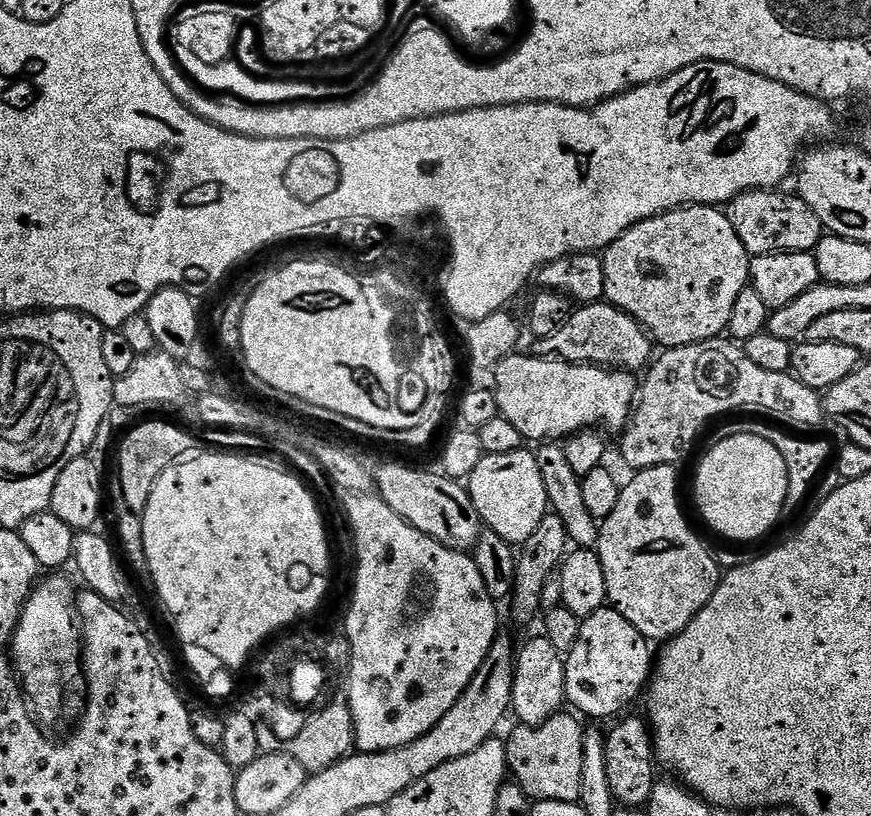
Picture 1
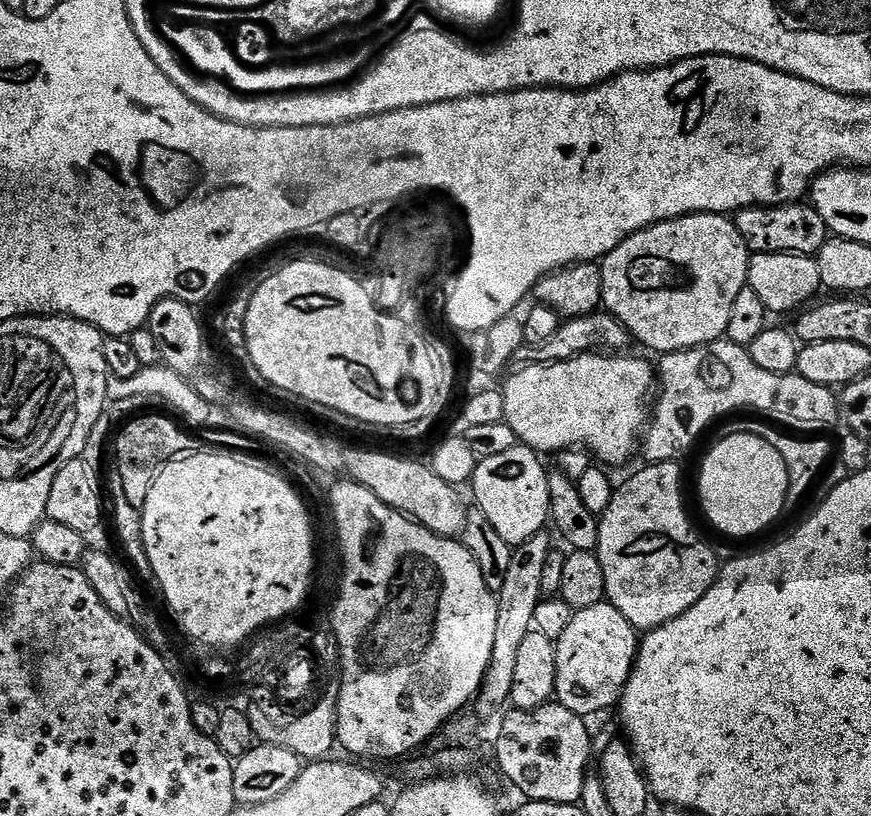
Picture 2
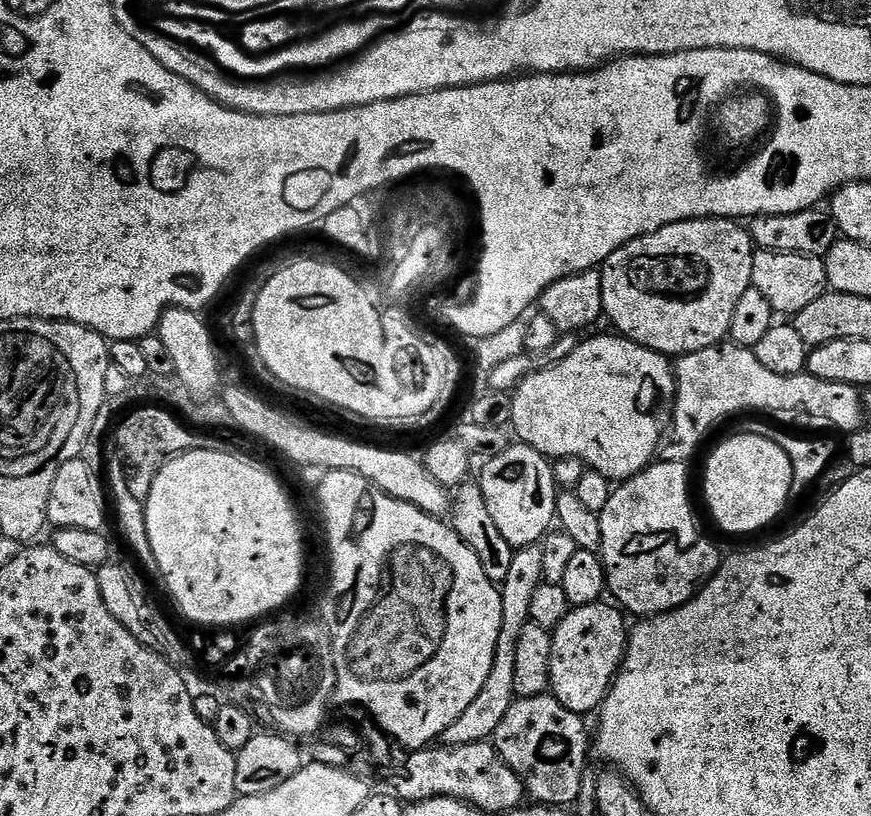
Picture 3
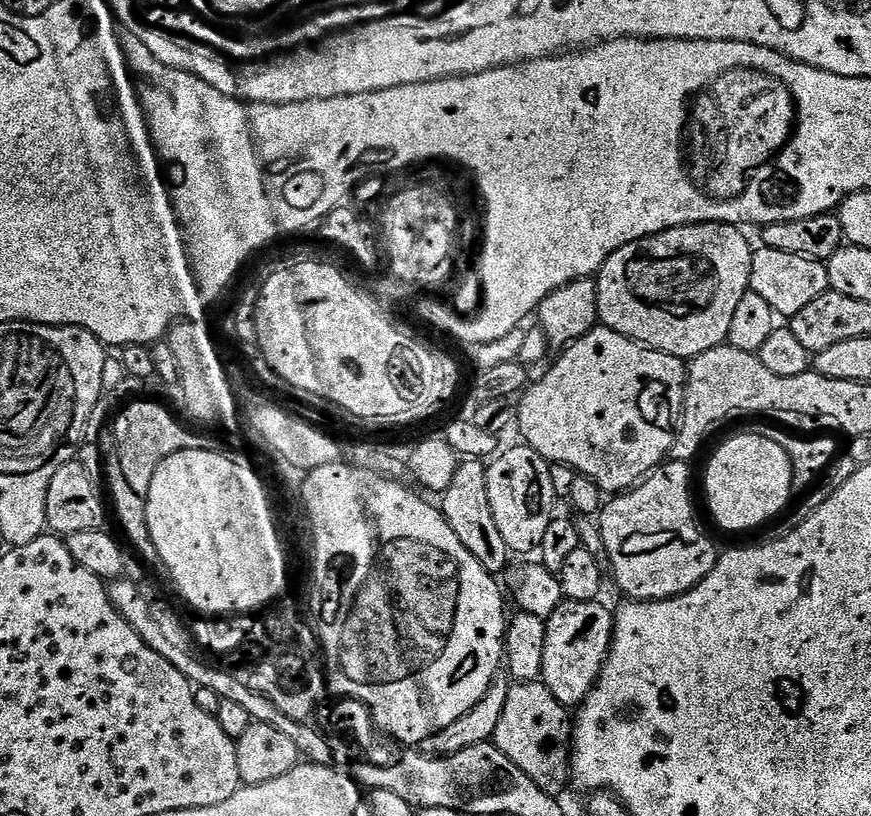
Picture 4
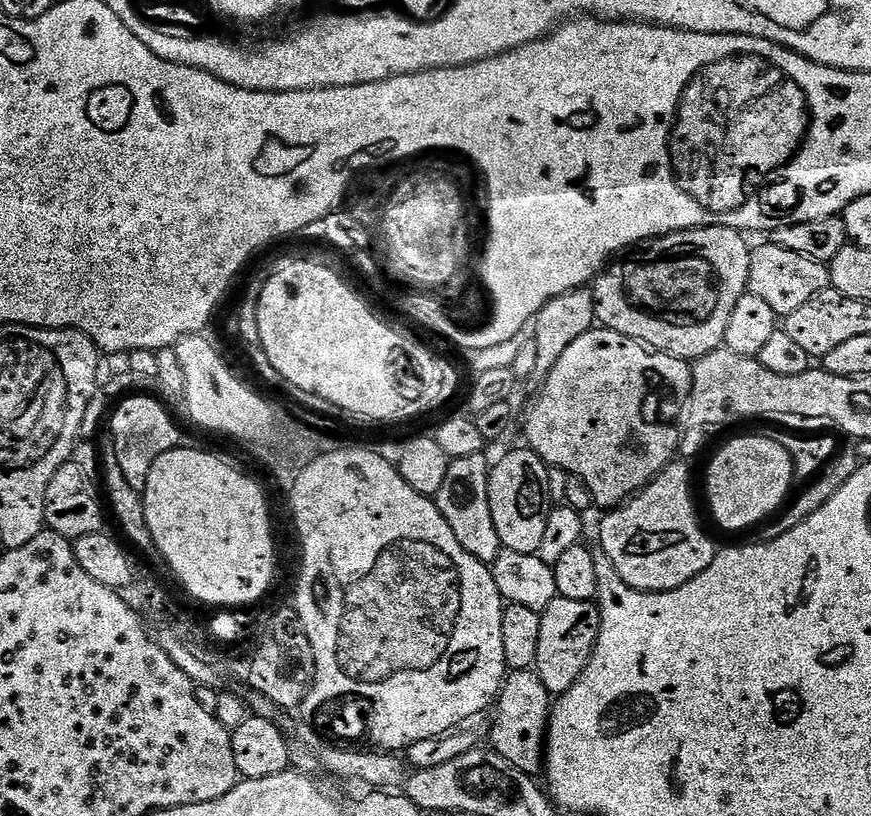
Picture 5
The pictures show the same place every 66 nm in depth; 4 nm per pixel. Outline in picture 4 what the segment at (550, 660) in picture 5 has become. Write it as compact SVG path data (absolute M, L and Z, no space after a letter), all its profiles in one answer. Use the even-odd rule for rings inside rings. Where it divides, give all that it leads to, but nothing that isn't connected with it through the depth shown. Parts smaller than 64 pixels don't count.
M599 599L586 602L565 600L546 621L546 646L542 649L540 680L549 688L550 694L554 694L554 698L568 710L583 705L584 699L596 685L596 679L600 677L612 645L614 612L611 607L608 609L600 603Z

